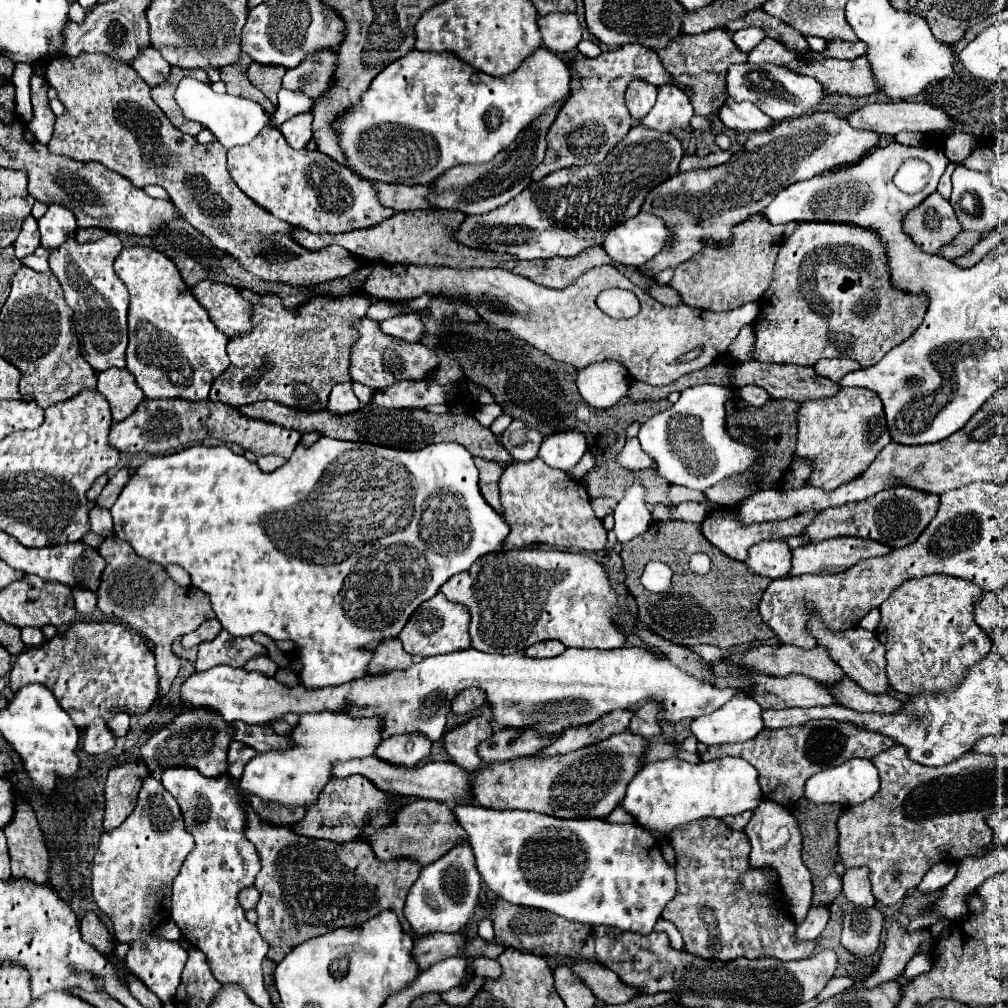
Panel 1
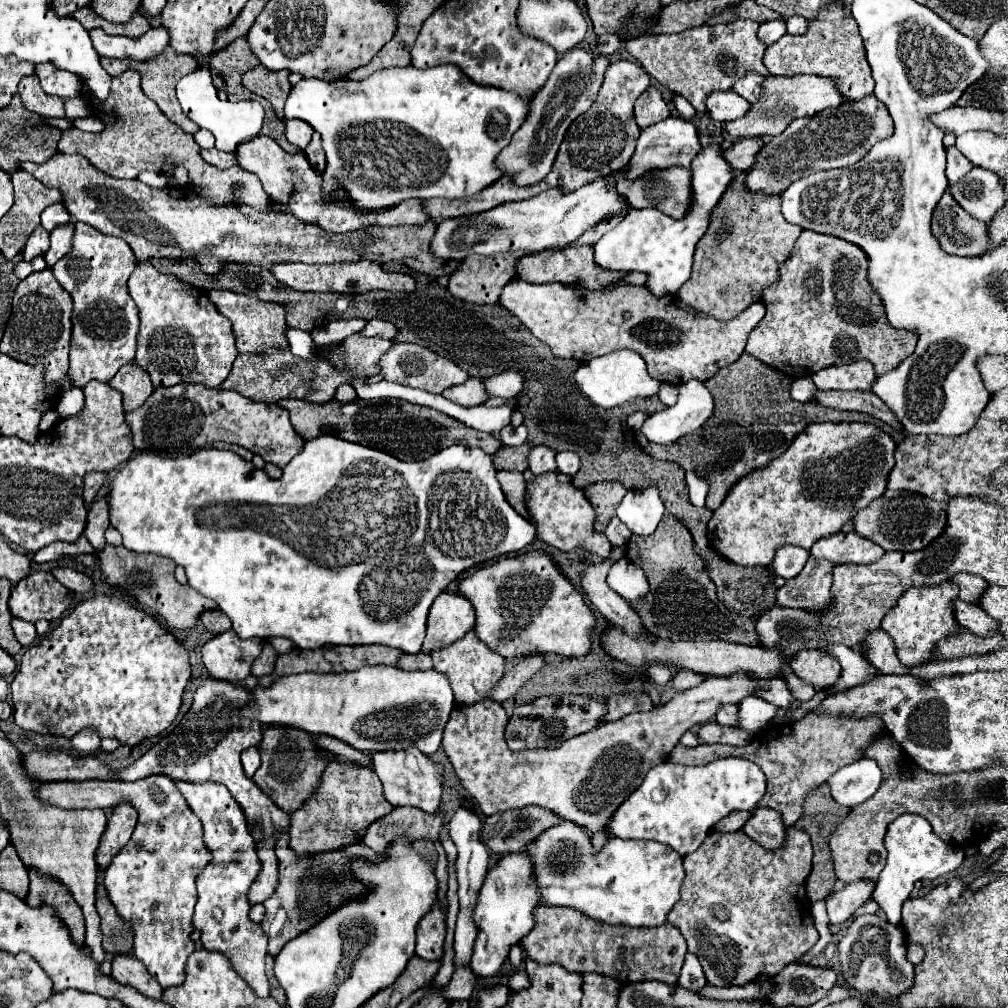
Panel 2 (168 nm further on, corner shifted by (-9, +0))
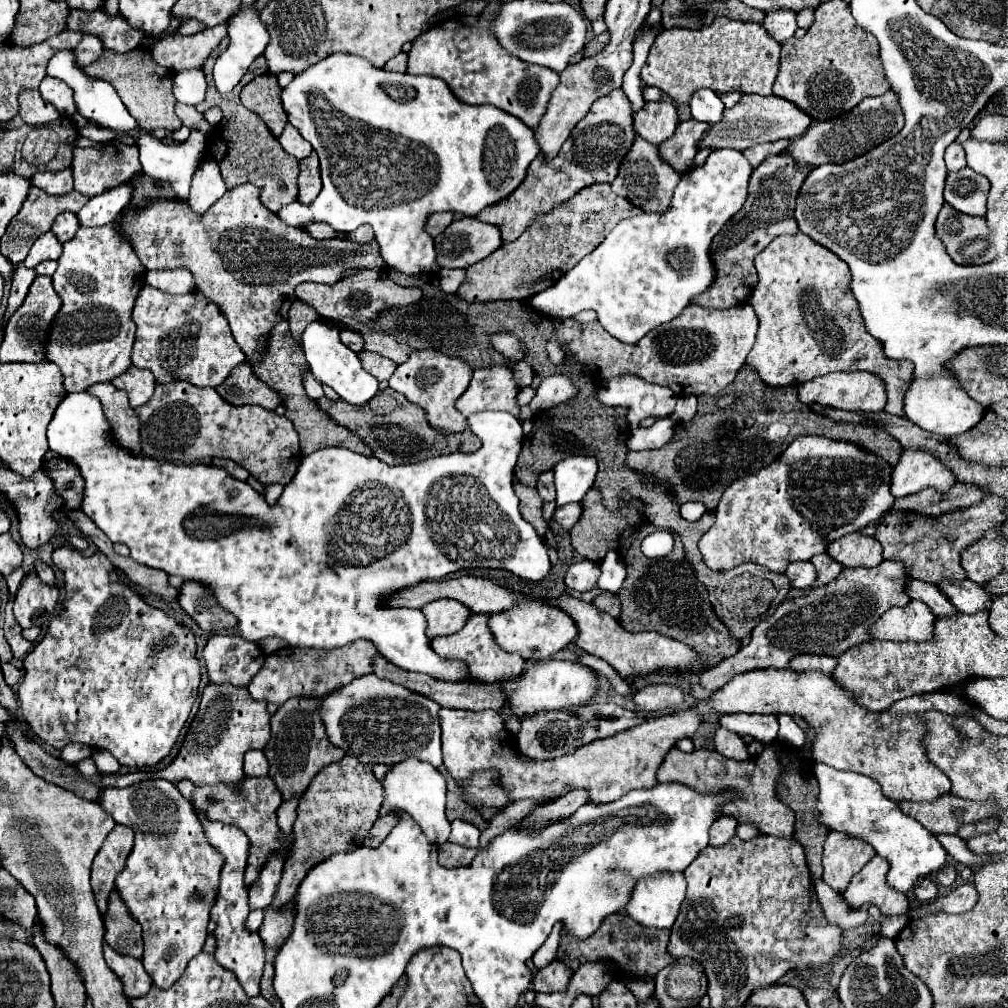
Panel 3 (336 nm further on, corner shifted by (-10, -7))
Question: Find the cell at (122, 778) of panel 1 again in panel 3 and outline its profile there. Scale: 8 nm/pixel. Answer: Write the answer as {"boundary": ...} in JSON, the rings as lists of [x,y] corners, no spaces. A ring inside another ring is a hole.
{"boundary":[[[115,825],[115,829],[105,839],[91,867],[91,887],[95,903],[105,915],[109,893],[115,889],[115,877],[125,869],[125,859],[133,847],[133,829],[125,825]]]}

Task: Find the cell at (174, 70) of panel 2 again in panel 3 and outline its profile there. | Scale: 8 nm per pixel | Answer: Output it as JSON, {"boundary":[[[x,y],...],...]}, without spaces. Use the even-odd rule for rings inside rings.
{"boundary":[[[147,49],[129,51],[127,55],[117,55],[113,51],[105,51],[105,55],[101,55],[101,59],[93,61],[91,65],[85,67],[85,75],[105,79],[107,83],[111,83],[115,87],[117,95],[121,97],[123,105],[127,107],[127,111],[143,127],[147,127],[147,129],[159,129],[159,127],[179,129],[181,127],[181,121],[173,111],[173,105],[175,105],[175,97],[171,91],[173,71],[159,67]]]}

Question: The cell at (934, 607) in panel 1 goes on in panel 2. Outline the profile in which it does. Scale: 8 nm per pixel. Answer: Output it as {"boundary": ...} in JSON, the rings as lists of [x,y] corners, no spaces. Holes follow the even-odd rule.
{"boundary":[[[952,582],[936,586],[912,586],[898,598],[898,604],[884,616],[882,628],[892,636],[898,660],[904,666],[920,666],[932,662],[936,642],[954,636],[962,630],[962,626],[956,624],[954,616],[954,600],[958,598],[958,590],[960,588],[956,588],[956,584]]]}

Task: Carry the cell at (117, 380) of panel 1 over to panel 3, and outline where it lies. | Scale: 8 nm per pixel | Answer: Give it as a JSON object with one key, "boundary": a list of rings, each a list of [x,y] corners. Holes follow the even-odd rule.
{"boundary":[[[131,365],[129,371],[121,373],[117,379],[113,379],[113,385],[117,389],[127,391],[131,407],[139,407],[151,399],[157,383],[155,383],[155,377],[151,371]]]}

